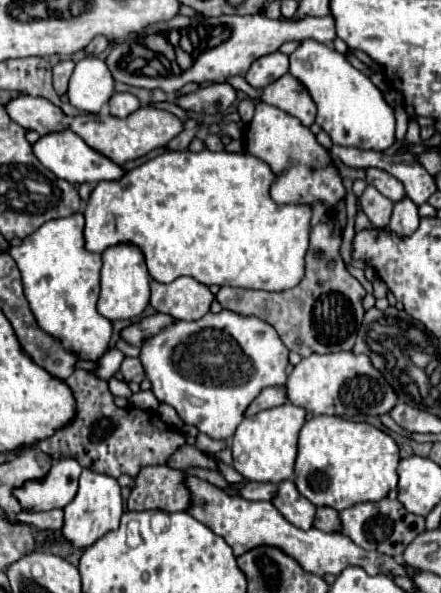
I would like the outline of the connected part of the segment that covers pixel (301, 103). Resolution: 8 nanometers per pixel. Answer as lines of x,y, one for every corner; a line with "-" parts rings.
284,74
282,78
278,78
270,86
266,86
264,94
262,94
262,102
288,112
290,116
298,118
304,126
310,126
316,118
316,106
312,102
310,94
290,74

